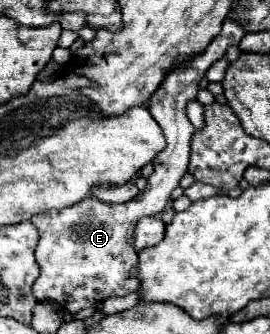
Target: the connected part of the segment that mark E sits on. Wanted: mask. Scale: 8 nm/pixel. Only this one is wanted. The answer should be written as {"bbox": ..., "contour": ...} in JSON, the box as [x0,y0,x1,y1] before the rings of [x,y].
{"bbox":[32,18,246,314],"contour":[[[226,18],[222,32],[210,42],[210,46],[182,68],[170,72],[152,96],[150,114],[166,136],[166,148],[152,160],[154,174],[148,178],[144,194],[138,194],[124,204],[106,204],[98,202],[96,198],[88,198],[64,210],[50,210],[32,218],[40,232],[36,248],[40,276],[32,284],[32,294],[36,300],[52,300],[60,304],[64,312],[76,314],[78,310],[102,302],[104,298],[128,296],[138,290],[140,282],[130,278],[130,270],[138,264],[138,254],[134,250],[134,228],[144,216],[160,214],[168,206],[172,190],[188,170],[194,126],[186,116],[186,104],[196,98],[198,82],[206,76],[208,68],[226,54],[228,46],[238,46],[244,34],[246,32],[238,22]]]}

